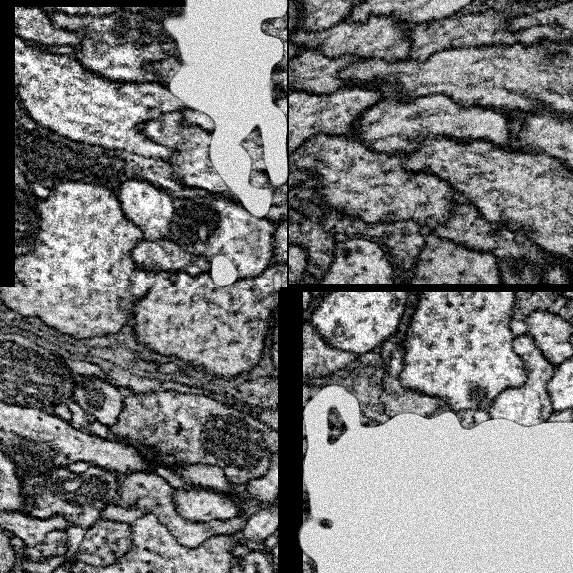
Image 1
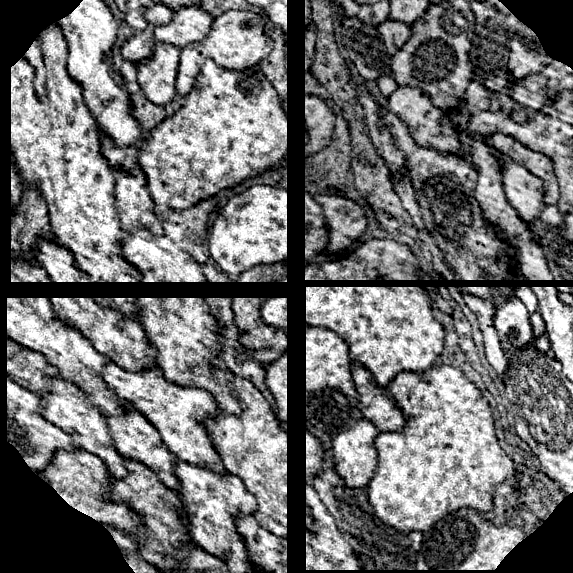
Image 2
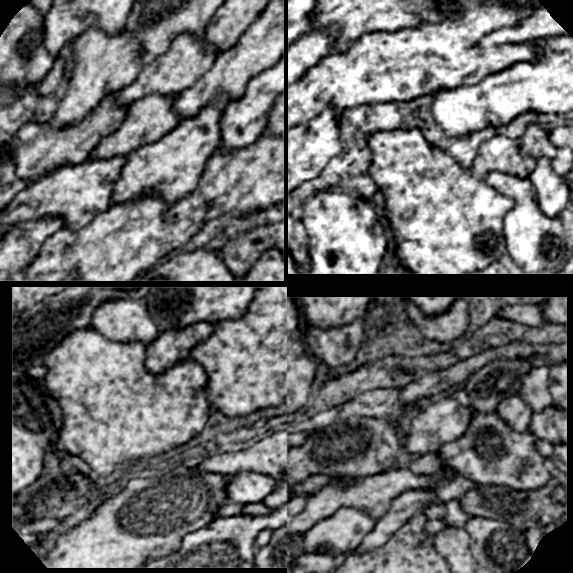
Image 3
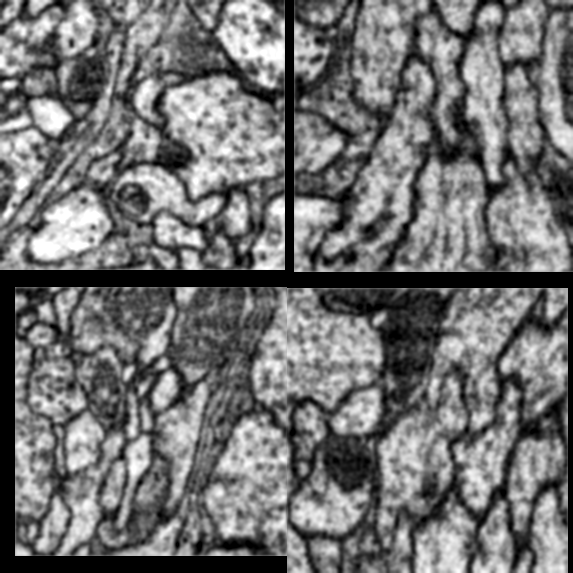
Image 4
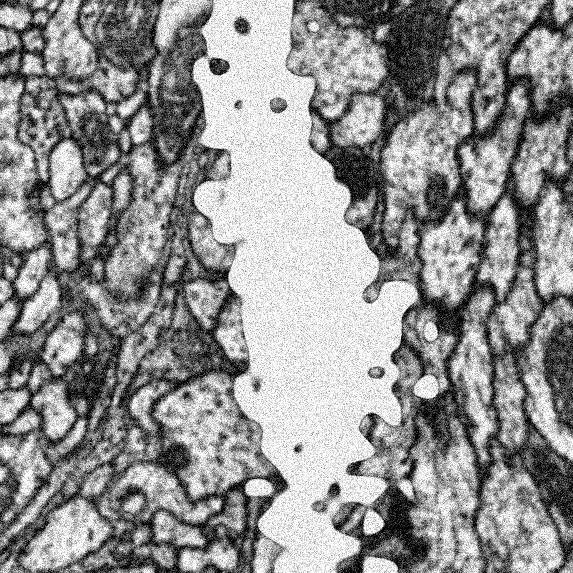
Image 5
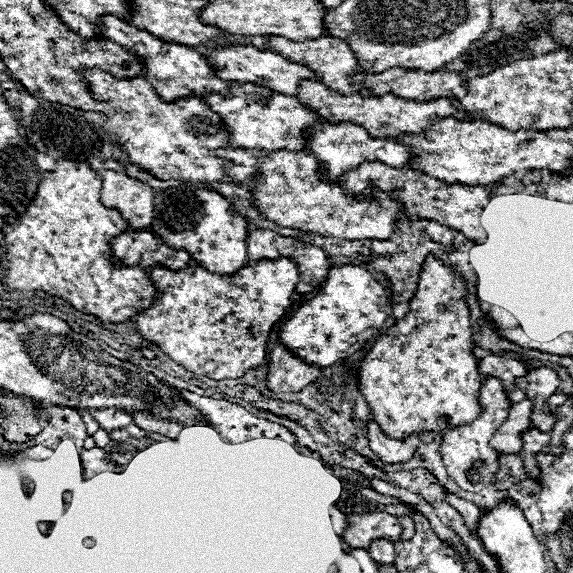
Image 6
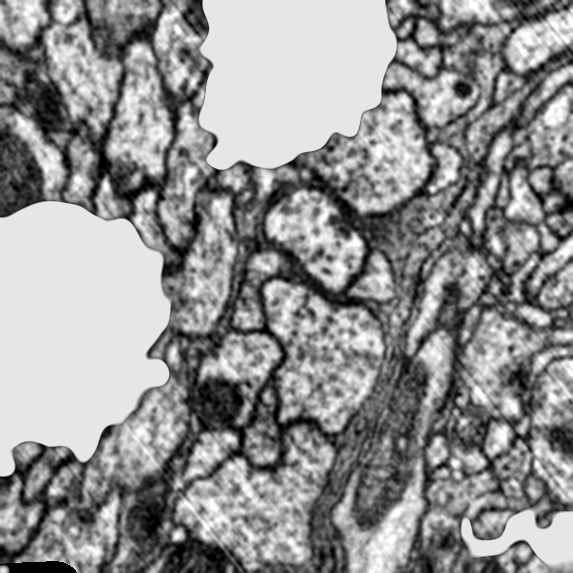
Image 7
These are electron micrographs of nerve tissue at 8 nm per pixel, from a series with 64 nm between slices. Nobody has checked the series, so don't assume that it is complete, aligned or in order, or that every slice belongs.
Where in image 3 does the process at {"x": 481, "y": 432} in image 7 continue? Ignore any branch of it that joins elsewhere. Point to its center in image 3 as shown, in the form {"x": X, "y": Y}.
{"x": 285, "y": 561}

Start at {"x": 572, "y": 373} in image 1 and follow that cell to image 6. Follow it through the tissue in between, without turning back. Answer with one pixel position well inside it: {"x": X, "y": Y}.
{"x": 508, "y": 439}

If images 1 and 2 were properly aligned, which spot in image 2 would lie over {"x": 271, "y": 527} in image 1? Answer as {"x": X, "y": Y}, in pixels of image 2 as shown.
{"x": 483, "y": 117}

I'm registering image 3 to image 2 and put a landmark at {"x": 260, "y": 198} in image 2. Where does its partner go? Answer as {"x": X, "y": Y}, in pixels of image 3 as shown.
{"x": 373, "y": 244}

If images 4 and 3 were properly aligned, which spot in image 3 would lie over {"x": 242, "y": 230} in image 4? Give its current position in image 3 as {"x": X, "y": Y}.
{"x": 502, "y": 145}

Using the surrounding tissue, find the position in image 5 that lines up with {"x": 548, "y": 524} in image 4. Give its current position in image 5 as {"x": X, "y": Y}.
{"x": 554, "y": 237}

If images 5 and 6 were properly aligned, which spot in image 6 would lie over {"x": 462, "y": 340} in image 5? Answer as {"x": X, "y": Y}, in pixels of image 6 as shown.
{"x": 361, "y": 119}

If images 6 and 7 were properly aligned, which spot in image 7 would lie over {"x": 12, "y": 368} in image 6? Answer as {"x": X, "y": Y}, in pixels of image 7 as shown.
{"x": 384, "y": 556}

